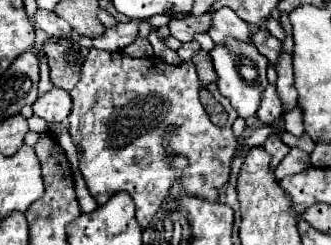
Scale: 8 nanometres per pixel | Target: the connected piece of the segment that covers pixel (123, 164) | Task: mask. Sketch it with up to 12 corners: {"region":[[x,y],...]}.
{"region":[[89,49],[71,91],[79,169],[153,221],[173,171],[217,201],[237,111],[213,125],[191,61]]}

